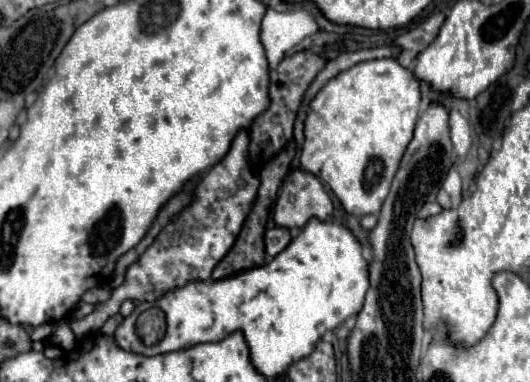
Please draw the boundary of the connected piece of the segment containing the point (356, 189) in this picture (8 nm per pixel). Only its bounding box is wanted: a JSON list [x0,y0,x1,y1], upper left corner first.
[301,58,421,216]

